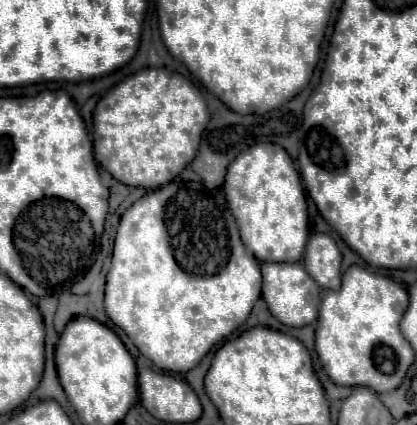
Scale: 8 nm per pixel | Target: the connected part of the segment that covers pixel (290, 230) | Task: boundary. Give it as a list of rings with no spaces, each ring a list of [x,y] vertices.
[[[258,143],[242,151],[228,167],[224,195],[236,217],[244,247],[260,261],[300,261],[310,221],[300,173],[290,155],[276,143]]]

